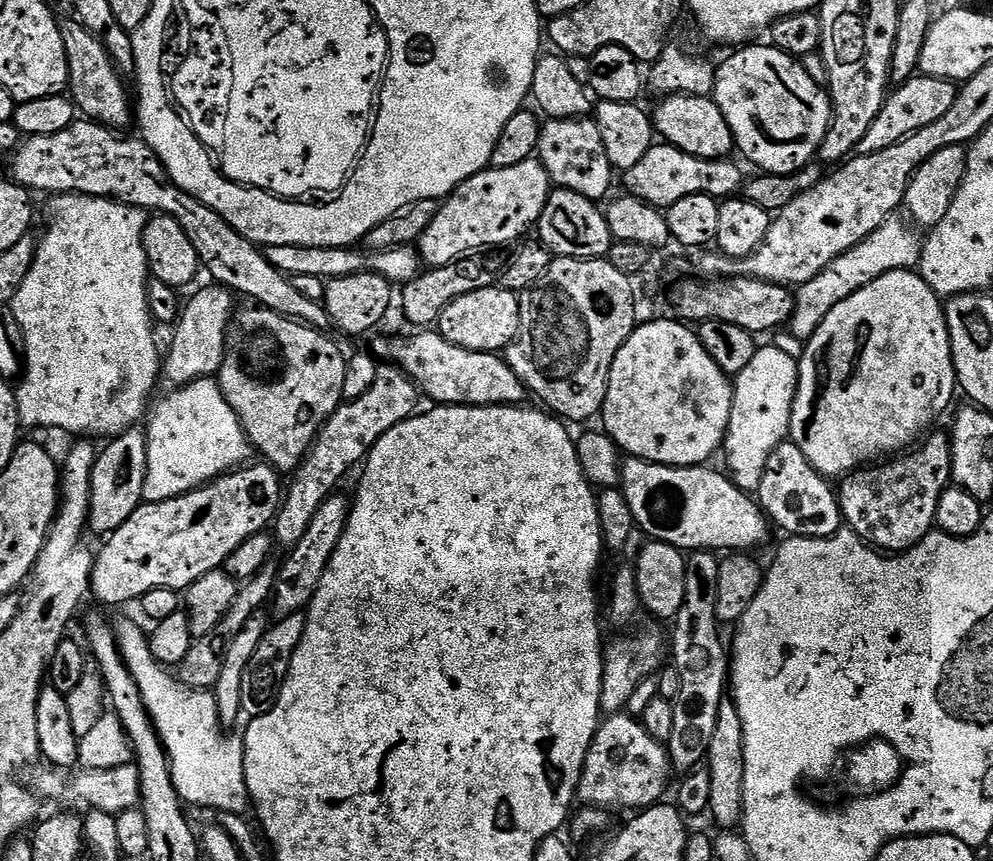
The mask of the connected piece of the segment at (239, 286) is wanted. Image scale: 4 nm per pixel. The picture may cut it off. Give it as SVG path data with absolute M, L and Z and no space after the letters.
M77 118L70 126L66 126L66 130L58 130L54 134L29 136L11 153L11 179L36 194L48 192L47 194L100 196L103 200L117 200L120 204L142 208L152 214L173 216L178 226L186 230L186 238L194 242L194 250L198 250L203 271L209 272L216 279L213 281L217 285L227 288L233 294L241 292L242 295L249 296L252 299L249 301L255 302L259 307L269 308L271 312L296 320L299 324L308 324L311 328L321 330L329 327L328 311L321 301L305 298L299 290L294 290L291 279L274 266L270 266L263 251L257 245L251 244L242 234L238 234L238 230L234 230L234 226L230 226L230 222L226 222L222 214L210 210L210 206L198 202L198 198L186 194L173 180L169 180L168 171L164 169L154 150L148 148L148 143L143 138L124 135L128 134L121 134L92 119Z

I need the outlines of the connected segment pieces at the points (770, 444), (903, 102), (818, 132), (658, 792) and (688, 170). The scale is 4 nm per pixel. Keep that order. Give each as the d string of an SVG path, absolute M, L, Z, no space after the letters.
M764 346L757 347L754 359L747 364L746 370L742 370L734 377L728 434L722 448L725 453L728 451L727 475L743 492L752 494L759 489L770 454L774 454L776 447L789 439L792 430L792 407L799 377L800 366L795 355L791 356L784 348L764 348Z
M917 74L911 76L904 84L899 85L884 102L884 109L874 118L874 126L866 130L866 138L858 142L855 155L878 154L878 150L886 150L898 142L905 140L910 134L922 130L922 126L930 126L954 106L954 98L958 91L957 85L951 80L934 78Z
M752 42L747 46L740 46L735 49L733 56L725 58L716 68L716 87L714 89L714 99L718 110L722 110L722 118L726 118L726 126L730 126L734 148L737 153L741 152L750 163L761 173L770 176L785 176L791 172L799 172L808 164L817 159L822 142L826 138L828 128L832 125L832 98L828 95L826 88L814 80L804 68L803 63L797 57L786 54L782 50L773 48L771 43Z
M612 714L607 719L597 727L596 737L588 745L586 762L580 769L579 799L581 796L585 805L609 810L643 810L661 803L668 779L674 776L667 747L652 738L637 717Z
M653 143L652 148L630 171L623 173L622 180L629 193L654 208L666 210L674 206L681 198L690 198L690 194L706 194L717 198L732 198L741 191L746 176L740 173L731 159L703 160L697 156L678 150L673 144Z

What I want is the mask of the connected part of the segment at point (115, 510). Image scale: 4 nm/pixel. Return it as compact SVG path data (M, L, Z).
M143 427L128 429L121 436L113 436L107 441L105 448L101 447L96 453L96 461L92 467L90 478L90 502L88 503L88 528L96 531L100 538L107 538L138 510L140 504L145 503L144 487L148 473L148 433Z

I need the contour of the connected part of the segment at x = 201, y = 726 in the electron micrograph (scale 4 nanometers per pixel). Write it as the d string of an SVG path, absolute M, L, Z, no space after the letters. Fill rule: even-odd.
M132 620L115 621L114 635L122 658L144 694L144 705L152 725L168 751L168 765L172 768L172 781L185 805L213 808L216 812L229 812L240 816L250 808L250 785L244 773L244 742L239 735L224 740L215 695L208 690L186 687L172 676L167 667L157 664L148 645L149 633Z

